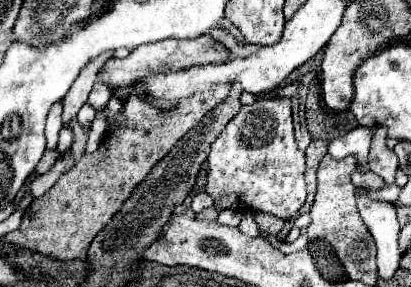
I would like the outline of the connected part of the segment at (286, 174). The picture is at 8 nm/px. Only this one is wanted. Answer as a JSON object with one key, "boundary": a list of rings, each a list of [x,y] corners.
{"boundary":[[[259,97],[253,105],[243,105],[233,121],[227,123],[223,133],[211,145],[207,157],[207,185],[205,191],[213,197],[213,205],[217,211],[235,209],[235,211],[263,211],[275,215],[283,221],[295,217],[305,203],[307,187],[305,187],[305,153],[297,149],[293,137],[293,121],[291,121],[291,101],[283,99],[263,99]]]}

